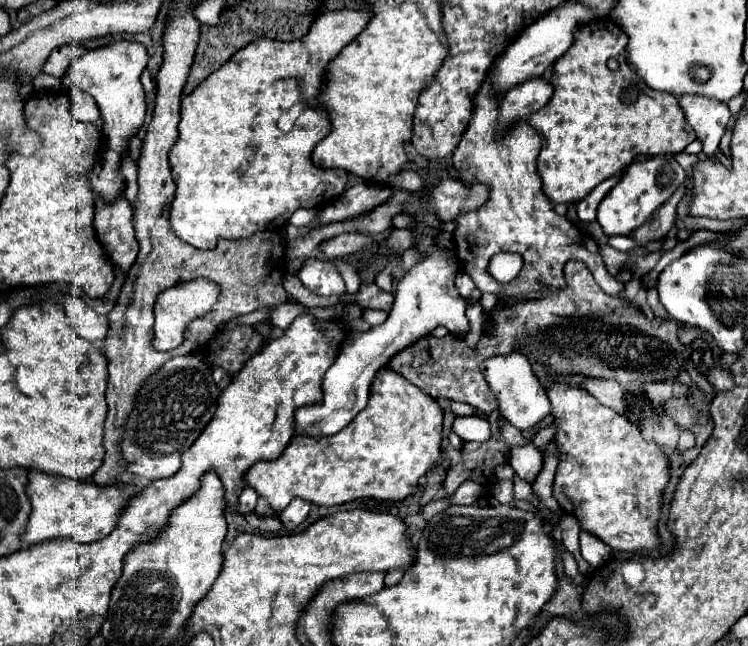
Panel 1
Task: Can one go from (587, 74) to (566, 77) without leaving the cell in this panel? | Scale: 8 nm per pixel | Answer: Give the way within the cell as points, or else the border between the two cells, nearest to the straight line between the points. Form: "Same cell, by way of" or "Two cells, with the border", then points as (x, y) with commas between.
Same cell, by way of (578, 76)

